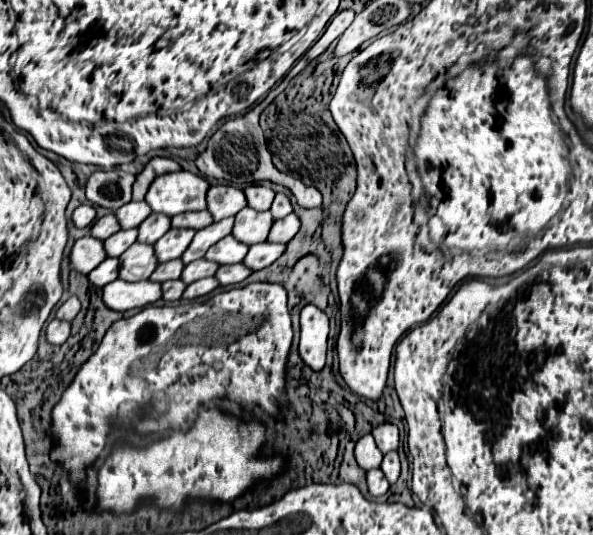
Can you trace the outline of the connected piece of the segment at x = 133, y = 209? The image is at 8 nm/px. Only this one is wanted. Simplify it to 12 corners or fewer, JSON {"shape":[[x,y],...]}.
{"shape":[[132,201],[116,211],[122,229],[140,227],[152,209],[146,201]]}

